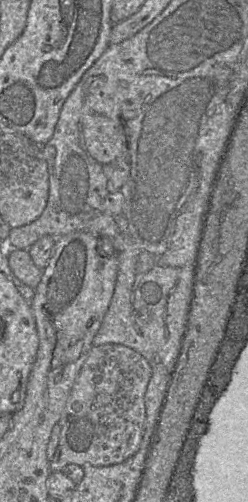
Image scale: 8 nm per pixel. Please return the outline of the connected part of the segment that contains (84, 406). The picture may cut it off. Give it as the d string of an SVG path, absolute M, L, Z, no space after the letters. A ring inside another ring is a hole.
M104 344L92 347L71 389L58 424L61 436L50 462L50 471L60 472L68 464L110 466L124 462L140 448L145 428L145 394L151 377L147 360L135 350L119 345Z

